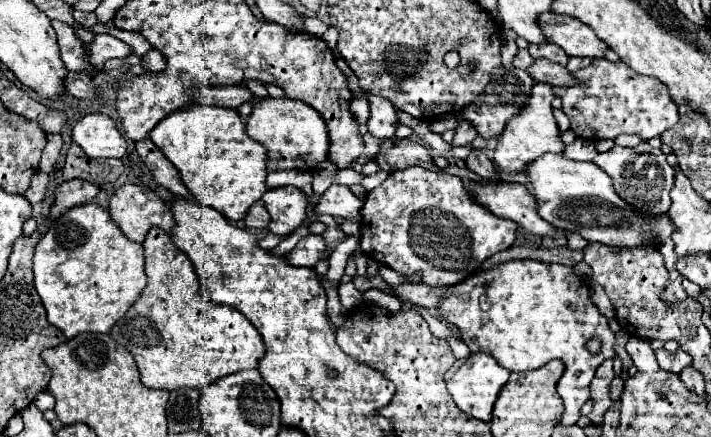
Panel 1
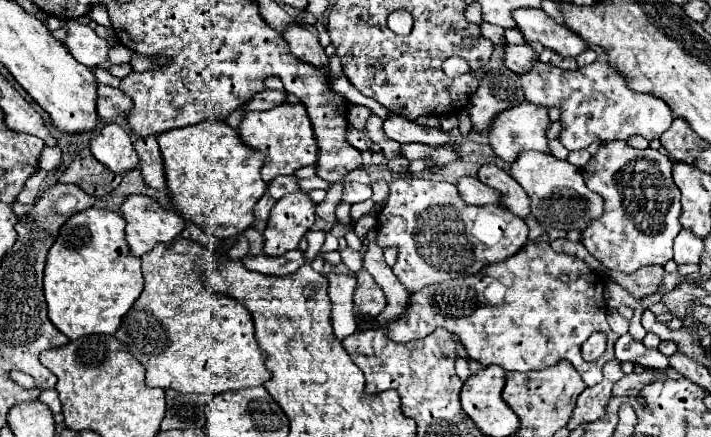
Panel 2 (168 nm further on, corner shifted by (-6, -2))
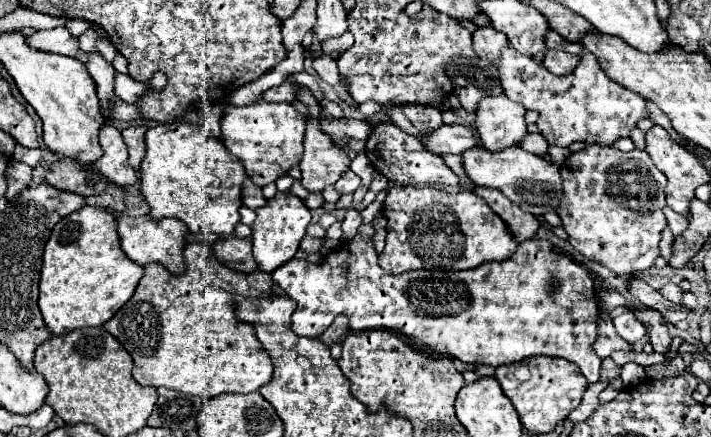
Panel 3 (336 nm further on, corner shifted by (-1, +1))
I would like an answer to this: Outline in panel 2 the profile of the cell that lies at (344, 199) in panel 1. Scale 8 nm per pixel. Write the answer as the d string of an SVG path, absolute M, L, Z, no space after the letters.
M345 182L343 202L355 204L355 202L363 202L367 198L371 198L371 186L365 186L365 184L359 184L359 182Z

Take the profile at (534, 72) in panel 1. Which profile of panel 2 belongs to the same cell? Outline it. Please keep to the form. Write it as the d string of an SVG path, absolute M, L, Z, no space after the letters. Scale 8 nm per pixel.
M521 44L521 46L505 46L505 66L513 72L527 72L527 68L531 68L531 64L537 62L537 54L533 52L533 48L529 44Z

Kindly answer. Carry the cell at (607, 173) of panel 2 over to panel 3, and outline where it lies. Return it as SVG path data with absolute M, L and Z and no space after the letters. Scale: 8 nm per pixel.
M586 145L582 151L572 153L562 165L562 193L564 199L558 203L558 215L562 219L562 227L568 233L570 245L586 255L592 261L608 267L618 275L630 275L634 271L646 271L652 267L654 259L658 257L658 241L660 231L666 227L666 217L662 207L666 205L666 177L658 169L654 169L652 159L646 151L634 149L622 153L614 147L602 145Z

